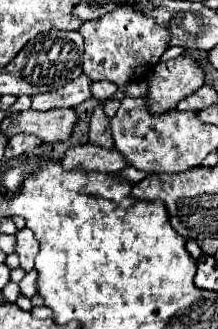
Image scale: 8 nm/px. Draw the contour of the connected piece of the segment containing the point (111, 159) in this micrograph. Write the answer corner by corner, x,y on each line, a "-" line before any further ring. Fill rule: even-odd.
76,146
70,148
64,158
60,160
64,170
82,170
82,172
108,172
114,174
126,166
122,154
112,148
100,148
100,146

